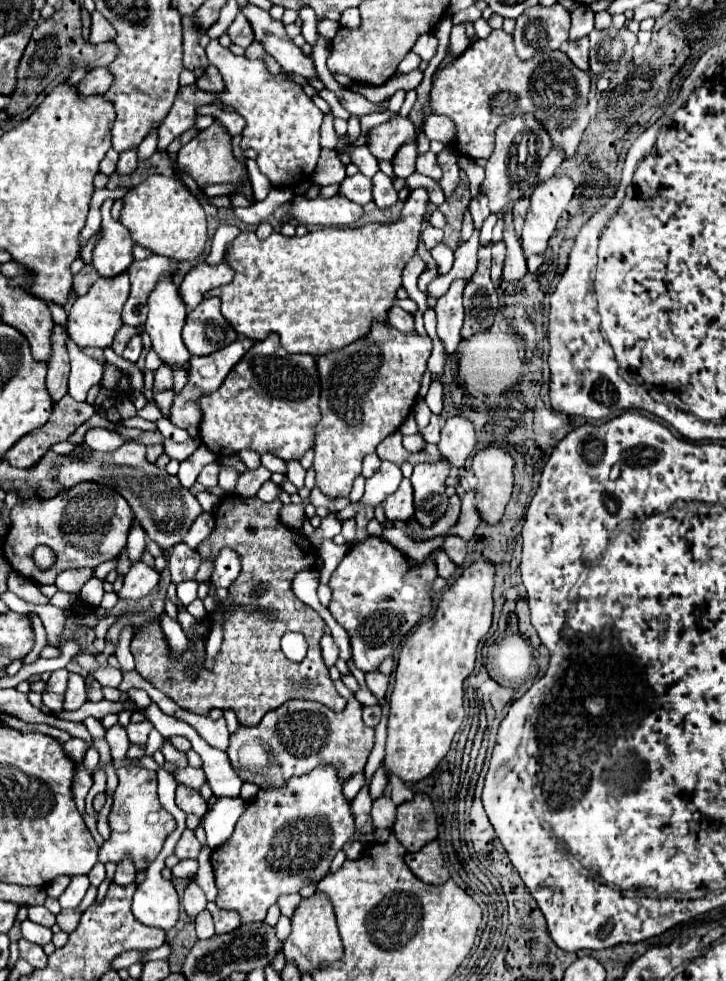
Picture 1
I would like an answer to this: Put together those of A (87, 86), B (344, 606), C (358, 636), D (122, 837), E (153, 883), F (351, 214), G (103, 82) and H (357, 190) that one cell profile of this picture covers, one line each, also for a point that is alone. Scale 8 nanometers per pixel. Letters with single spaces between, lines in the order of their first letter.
A G
B C
D
E
F
H

